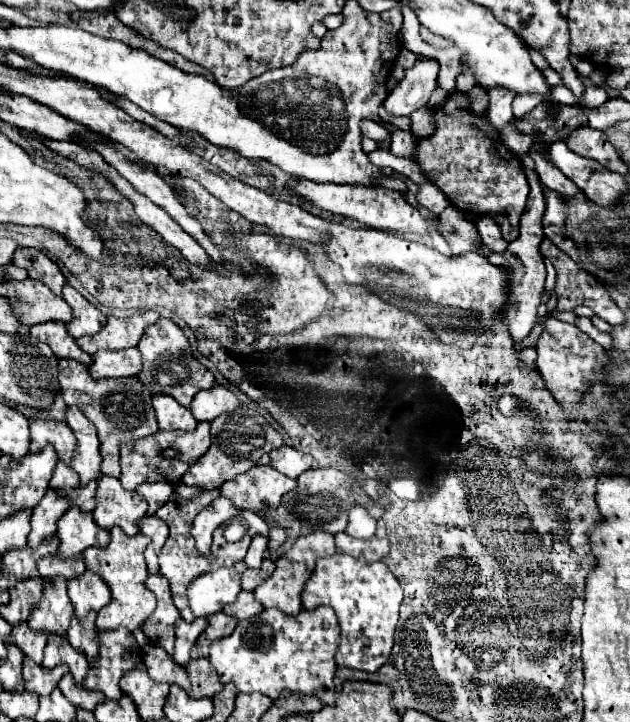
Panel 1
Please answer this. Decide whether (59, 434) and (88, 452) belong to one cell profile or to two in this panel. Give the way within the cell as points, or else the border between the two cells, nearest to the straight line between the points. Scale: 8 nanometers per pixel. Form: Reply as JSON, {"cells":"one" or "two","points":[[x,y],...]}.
{"cells":"two","points":[[65,422],[72,429],[78,440],[78,448],[76,449],[76,456],[75,460],[72,461],[72,466]]}

